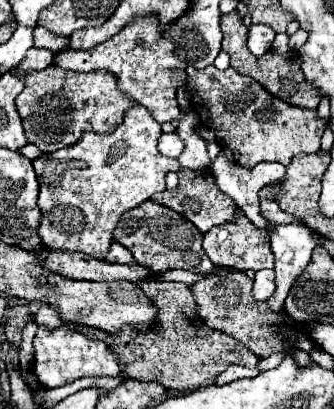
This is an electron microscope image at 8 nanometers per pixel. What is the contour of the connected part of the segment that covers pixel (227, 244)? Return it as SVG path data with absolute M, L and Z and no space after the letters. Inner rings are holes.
M235 209L235 221L215 225L203 235L203 249L207 257L219 267L231 267L239 271L247 271L247 269L259 271L263 267L273 267L273 251L269 245L267 229L255 227L251 221L247 221L241 209Z

